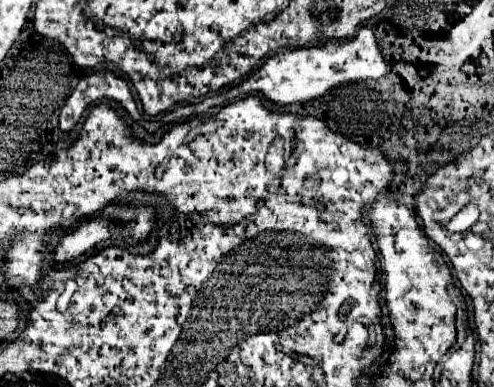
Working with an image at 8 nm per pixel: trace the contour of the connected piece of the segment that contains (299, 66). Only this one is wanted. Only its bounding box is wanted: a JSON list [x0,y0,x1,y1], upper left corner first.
[242,27,386,105]

